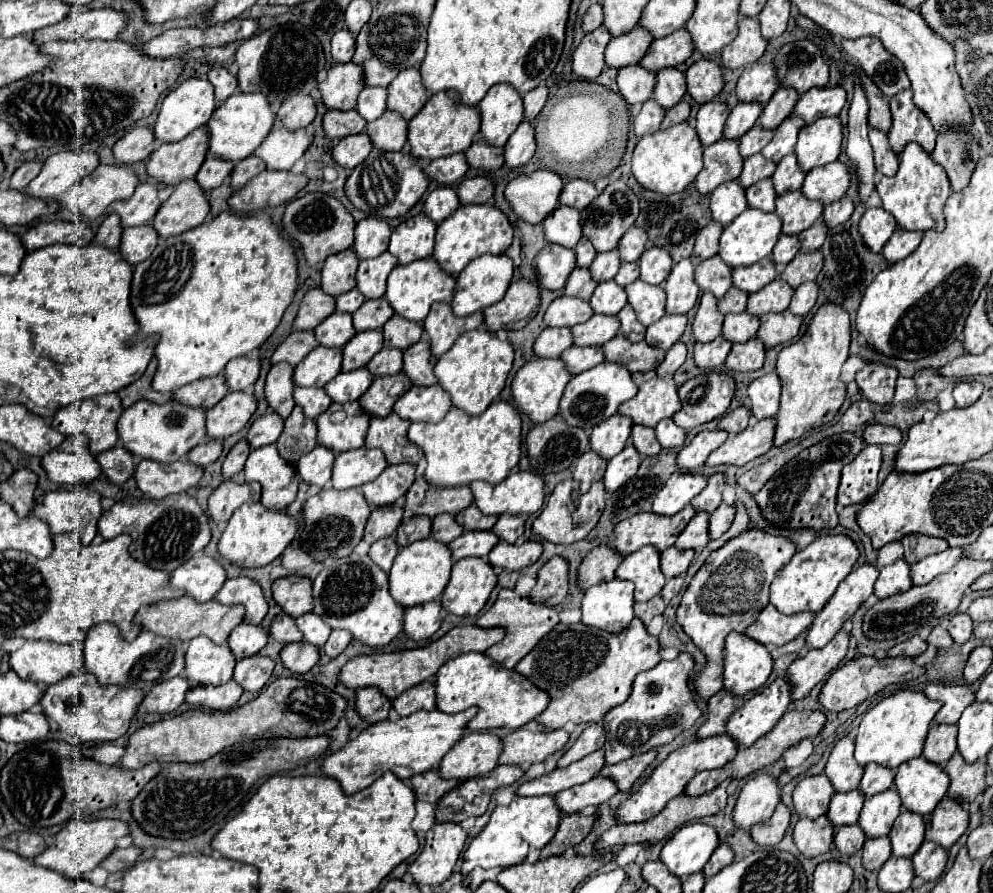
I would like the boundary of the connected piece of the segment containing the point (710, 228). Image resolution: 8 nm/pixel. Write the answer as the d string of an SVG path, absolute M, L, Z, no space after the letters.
M711 221L699 235L695 241L695 249L693 249L693 259L705 261L709 257L713 257L719 251L719 237L723 233L723 225L717 221Z

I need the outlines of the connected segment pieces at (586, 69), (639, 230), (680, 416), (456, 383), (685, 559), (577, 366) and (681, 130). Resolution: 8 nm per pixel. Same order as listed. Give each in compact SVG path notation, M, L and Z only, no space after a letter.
M605 25L587 33L581 45L573 51L573 73L583 79L595 79L605 69L605 47L611 41L611 33Z
M633 225L619 241L621 261L637 261L645 251L645 245L647 245L647 231L643 227Z
M703 373L679 387L683 407L673 415L673 421L683 429L709 423L723 417L729 409L735 391L735 379L727 373Z
M485 327L465 331L457 337L453 347L437 359L435 375L439 385L451 395L453 407L467 411L469 415L481 415L503 391L507 375L513 367L513 347L505 339L497 339L497 335Z
M669 547L667 551L661 551L659 555L661 555L661 571L667 579L683 575L693 559L693 551L681 551L677 547Z
M571 345L567 351L561 353L561 359L567 363L567 369L577 375L581 371L587 371L599 363L605 361L603 349L599 345L595 347L579 347L579 345Z
M687 123L673 125L665 131L655 131L643 135L633 153L633 175L635 179L651 191L659 193L679 193L691 185L703 167L703 145L697 131Z

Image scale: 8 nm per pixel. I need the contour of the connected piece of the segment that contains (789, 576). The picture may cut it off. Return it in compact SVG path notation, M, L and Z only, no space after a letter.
M821 535L811 545L807 545L803 551L795 553L793 559L785 565L785 569L775 577L775 583L771 583L771 595L769 603L783 615L793 613L819 613L827 599L835 593L837 585L851 573L853 565L857 563L859 551L855 543L845 535Z

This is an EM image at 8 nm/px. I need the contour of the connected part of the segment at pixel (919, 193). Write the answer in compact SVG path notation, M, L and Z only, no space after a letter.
M909 143L899 155L899 171L895 177L883 177L877 183L877 193L881 195L883 209L889 211L897 225L905 231L943 231L943 207L951 195L947 175L941 167L935 165L931 155L927 155L917 143Z

